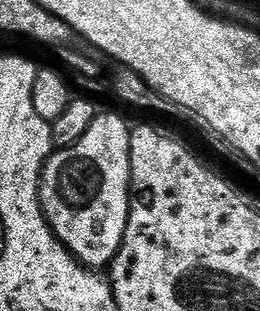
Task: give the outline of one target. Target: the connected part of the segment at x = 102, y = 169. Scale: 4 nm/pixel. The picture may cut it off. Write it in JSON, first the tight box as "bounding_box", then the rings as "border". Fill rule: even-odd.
{"bounding_box":[39,114,131,270],"border":[[[99,114],[96,115],[93,126],[89,126],[89,130],[85,130],[85,134],[81,134],[81,138],[76,144],[69,146],[68,148],[60,148],[52,151],[51,157],[48,158],[47,163],[43,166],[43,177],[39,179],[39,200],[43,204],[43,212],[47,215],[47,221],[49,222],[52,232],[55,233],[56,238],[78,258],[79,263],[85,268],[90,268],[92,270],[106,269],[111,261],[115,259],[117,250],[125,238],[125,226],[127,225],[129,210],[131,209],[131,159],[129,158],[130,137],[131,128],[121,117],[103,116],[103,114]]]}

